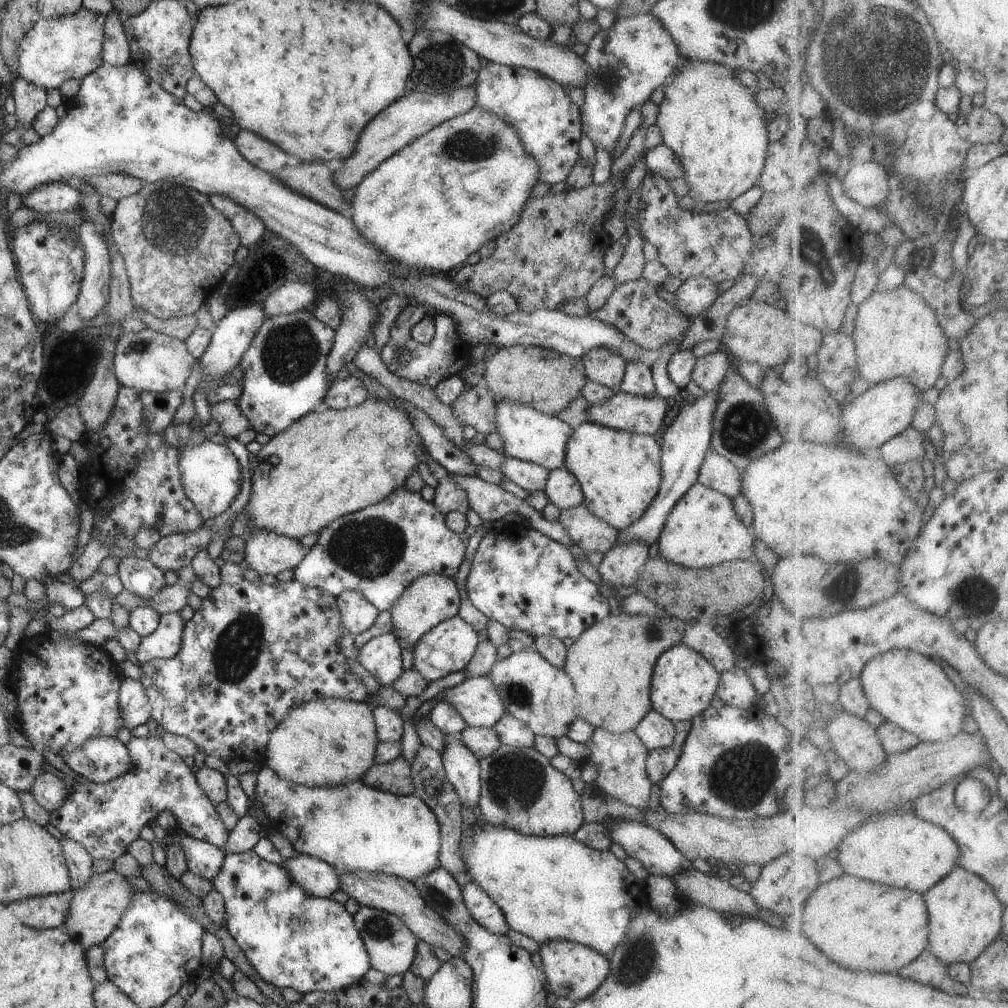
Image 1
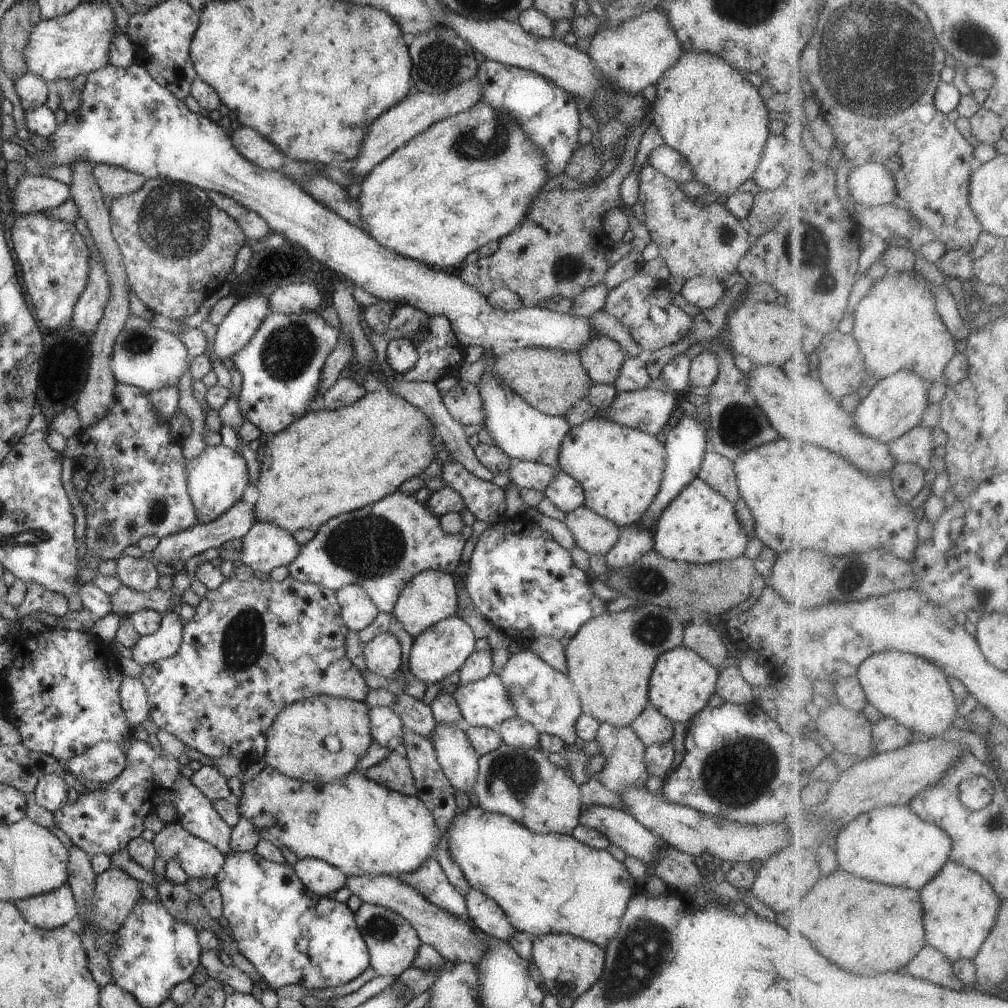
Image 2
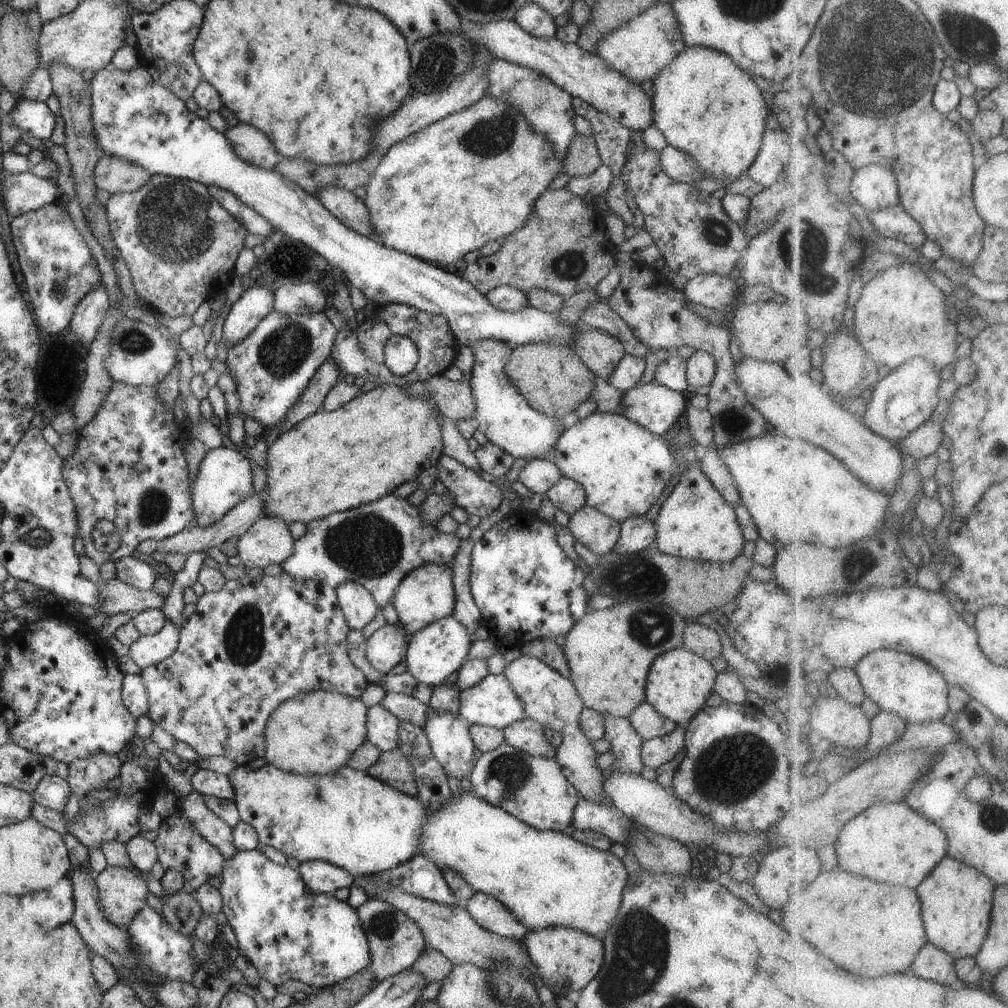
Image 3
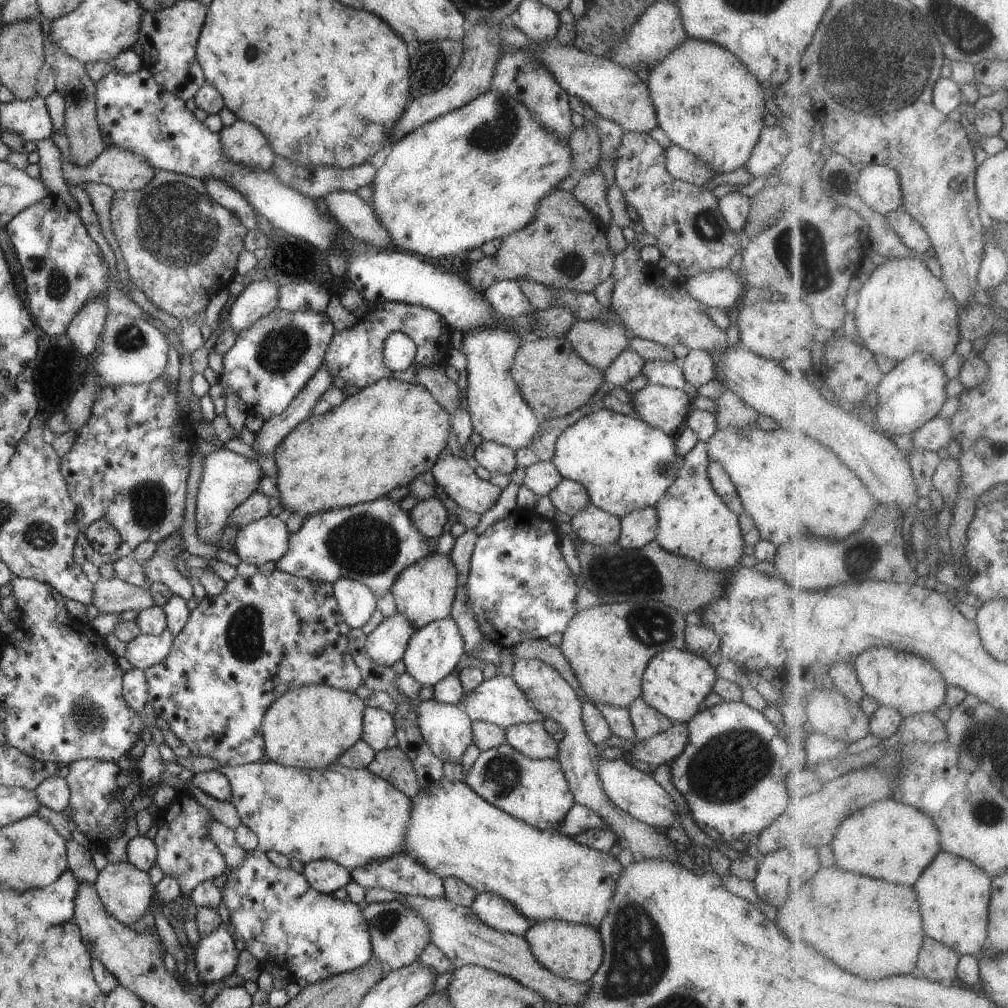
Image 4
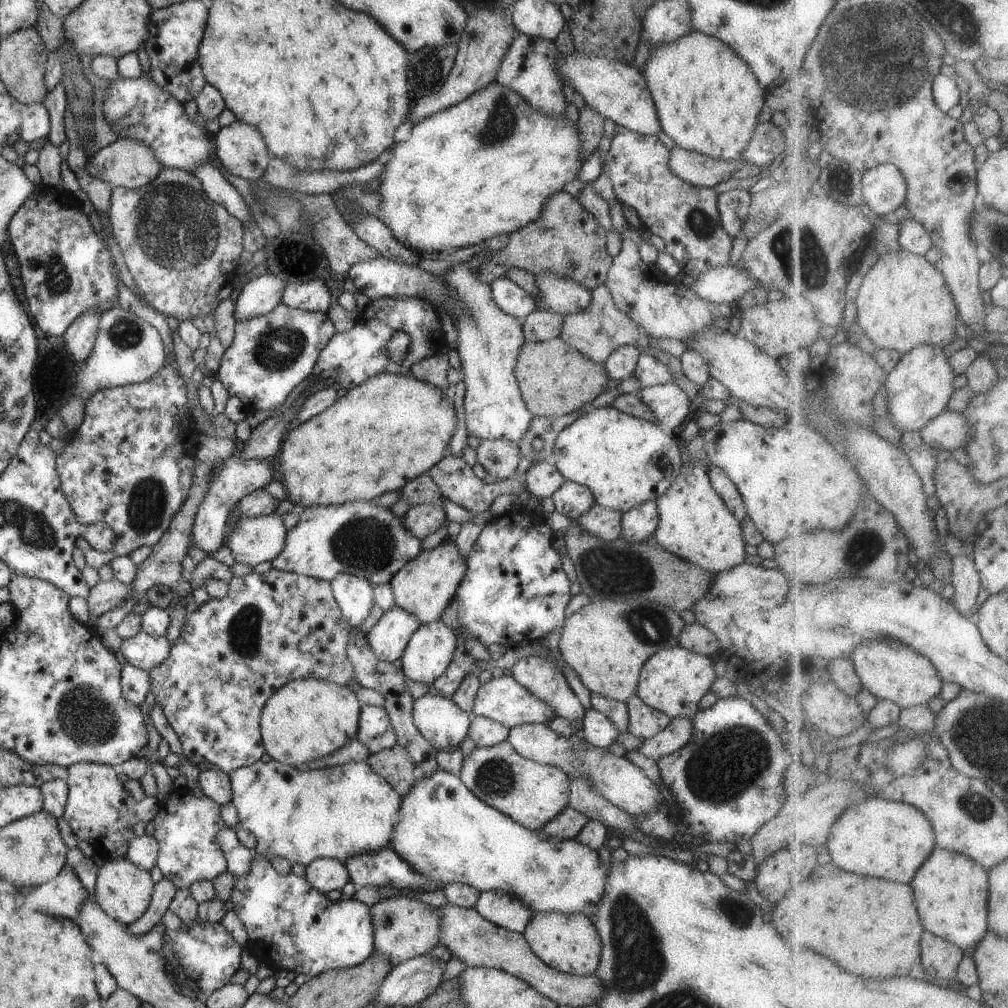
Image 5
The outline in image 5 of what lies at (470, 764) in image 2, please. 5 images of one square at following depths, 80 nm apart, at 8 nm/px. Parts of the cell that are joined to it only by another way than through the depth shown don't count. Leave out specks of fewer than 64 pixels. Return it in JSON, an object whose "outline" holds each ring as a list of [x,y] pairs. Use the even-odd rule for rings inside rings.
{"outline":[[[428,693],[415,700],[412,714],[418,731],[437,752],[460,748],[473,719],[449,698]]]}

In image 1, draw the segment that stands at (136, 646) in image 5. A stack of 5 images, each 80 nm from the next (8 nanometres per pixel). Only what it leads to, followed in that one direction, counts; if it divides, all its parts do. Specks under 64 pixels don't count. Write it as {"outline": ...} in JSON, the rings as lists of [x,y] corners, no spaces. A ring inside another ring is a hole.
{"outline":[[[180,612],[165,613],[159,626],[149,636],[142,637],[136,652],[140,666],[153,659],[172,659],[180,651],[185,621]]]}

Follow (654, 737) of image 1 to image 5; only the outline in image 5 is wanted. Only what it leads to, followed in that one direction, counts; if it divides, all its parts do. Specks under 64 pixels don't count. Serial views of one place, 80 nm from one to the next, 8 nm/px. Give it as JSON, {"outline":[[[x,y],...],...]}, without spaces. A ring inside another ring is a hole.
{"outline":[[[637,695],[632,696],[625,704],[629,715],[628,732],[635,737],[651,738],[671,724],[670,716],[665,715],[664,712],[653,710],[648,704],[644,704]]]}

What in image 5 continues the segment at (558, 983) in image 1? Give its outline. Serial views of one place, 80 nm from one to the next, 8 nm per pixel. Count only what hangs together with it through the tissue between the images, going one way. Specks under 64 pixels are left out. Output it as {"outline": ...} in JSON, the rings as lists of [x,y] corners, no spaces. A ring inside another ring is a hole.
{"outline":[[[536,914],[523,933],[532,952],[543,964],[556,971],[574,976],[590,976],[598,968],[602,944],[601,938],[590,917],[582,914]]]}

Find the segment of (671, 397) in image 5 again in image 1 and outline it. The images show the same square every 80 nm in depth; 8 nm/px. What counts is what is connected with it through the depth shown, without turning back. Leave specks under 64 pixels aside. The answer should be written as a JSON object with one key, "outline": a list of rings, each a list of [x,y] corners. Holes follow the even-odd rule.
{"outline":[[[618,390],[606,402],[590,405],[587,421],[610,429],[653,437],[660,432],[660,426],[664,422],[666,410],[668,410],[667,400],[664,400],[660,395],[656,394],[652,398],[646,398],[646,396],[632,396]]]}

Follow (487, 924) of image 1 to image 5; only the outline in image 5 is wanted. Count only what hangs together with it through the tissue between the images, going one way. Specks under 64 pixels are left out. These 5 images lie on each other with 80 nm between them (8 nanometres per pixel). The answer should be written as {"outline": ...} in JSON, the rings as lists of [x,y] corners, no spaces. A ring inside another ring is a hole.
{"outline":[[[492,890],[479,894],[474,909],[484,920],[496,927],[523,934],[533,918],[529,906],[520,898],[506,892]]]}

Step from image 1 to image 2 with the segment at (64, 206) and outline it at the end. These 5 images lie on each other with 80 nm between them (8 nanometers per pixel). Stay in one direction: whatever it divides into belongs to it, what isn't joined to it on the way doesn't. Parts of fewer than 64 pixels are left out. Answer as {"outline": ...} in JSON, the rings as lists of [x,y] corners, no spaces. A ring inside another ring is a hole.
{"outline":[[[21,176],[14,186],[15,215],[46,212],[65,203],[72,197],[71,188],[65,183],[46,176]]]}

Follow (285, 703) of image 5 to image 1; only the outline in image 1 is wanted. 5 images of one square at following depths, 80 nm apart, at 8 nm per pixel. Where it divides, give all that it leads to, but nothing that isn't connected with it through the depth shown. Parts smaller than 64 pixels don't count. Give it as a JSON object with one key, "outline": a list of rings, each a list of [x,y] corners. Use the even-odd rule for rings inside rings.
{"outline":[[[319,699],[311,701],[305,704],[297,705],[295,708],[288,712],[288,715],[284,718],[284,721],[280,725],[276,726],[276,729],[270,734],[269,742],[267,743],[267,750],[265,753],[265,761],[263,766],[269,767],[279,778],[288,780],[290,783],[305,785],[308,787],[334,787],[352,782],[357,779],[361,779],[362,776],[374,765],[374,752],[379,742],[376,735],[376,726],[373,718],[373,705],[369,702],[357,702],[341,699]]]}

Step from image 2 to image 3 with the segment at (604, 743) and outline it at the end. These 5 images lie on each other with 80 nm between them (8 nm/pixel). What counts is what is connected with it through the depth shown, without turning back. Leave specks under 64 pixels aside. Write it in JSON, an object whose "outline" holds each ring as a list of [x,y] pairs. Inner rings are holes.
{"outline":[[[604,715],[604,739],[611,744],[610,754],[614,754],[614,764],[603,774],[603,780],[612,772],[630,772],[641,774],[644,768],[642,763],[642,738],[635,732],[629,718],[614,718]]]}

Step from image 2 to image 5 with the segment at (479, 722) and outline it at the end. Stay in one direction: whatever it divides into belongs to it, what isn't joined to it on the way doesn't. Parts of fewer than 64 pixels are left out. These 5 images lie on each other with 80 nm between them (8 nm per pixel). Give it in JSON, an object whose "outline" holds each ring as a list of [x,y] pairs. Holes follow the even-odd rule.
{"outline":[[[502,676],[502,678],[493,678],[486,684],[481,684],[471,711],[472,717],[482,716],[494,722],[502,724],[509,729],[520,726],[525,723],[541,723],[548,725],[556,714],[552,712],[552,708],[548,708],[548,704],[544,704],[540,698],[532,696],[526,688],[523,688],[512,678],[512,676]]]}

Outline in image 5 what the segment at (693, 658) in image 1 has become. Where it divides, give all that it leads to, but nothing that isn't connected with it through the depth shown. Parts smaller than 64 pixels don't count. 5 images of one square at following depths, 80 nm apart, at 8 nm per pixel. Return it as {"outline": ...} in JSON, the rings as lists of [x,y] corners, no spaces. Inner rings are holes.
{"outline":[[[674,646],[656,652],[643,666],[637,696],[650,708],[674,718],[692,719],[700,710],[701,699],[717,680],[712,658]]]}

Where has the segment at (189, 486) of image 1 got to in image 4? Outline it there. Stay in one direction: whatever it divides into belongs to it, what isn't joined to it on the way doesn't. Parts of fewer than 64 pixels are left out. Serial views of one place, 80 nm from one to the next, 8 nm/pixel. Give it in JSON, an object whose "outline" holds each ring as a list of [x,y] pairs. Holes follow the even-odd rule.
{"outline":[[[220,448],[204,458],[202,478],[196,500],[196,535],[202,543],[217,544],[223,536],[226,520],[244,500],[257,492],[260,480],[265,475],[256,460],[245,458],[230,450]]]}

